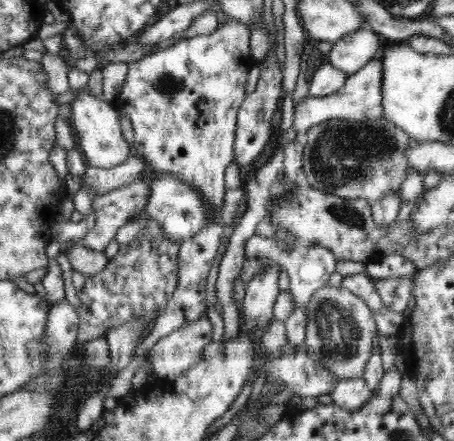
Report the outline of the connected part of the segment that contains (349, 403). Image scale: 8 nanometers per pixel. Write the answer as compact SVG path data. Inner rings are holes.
M363 376L360 378L339 378L336 388L329 394L332 402L346 410L360 410L372 398Z

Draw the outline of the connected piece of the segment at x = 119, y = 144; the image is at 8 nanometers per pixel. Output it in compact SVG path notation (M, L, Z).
M86 87L80 88L75 92L78 98L72 104L72 116L69 119L73 131L76 133L76 148L80 152L84 152L86 160L90 167L98 168L114 168L122 164L133 154L131 143L129 143L122 134L121 122L119 119L120 113L113 104L110 104L100 97L97 97L97 92L90 96L91 92L83 93Z

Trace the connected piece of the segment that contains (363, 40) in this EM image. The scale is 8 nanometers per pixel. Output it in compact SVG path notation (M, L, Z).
M371 29L356 30L333 44L328 54L329 62L351 75L373 58L377 58L379 48L380 38L377 33Z

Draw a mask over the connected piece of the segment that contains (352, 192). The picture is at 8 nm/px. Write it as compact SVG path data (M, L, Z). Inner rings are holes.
M386 117L350 121L348 119L330 119L307 130L307 143L302 150L302 168L310 186L322 190L322 192L339 196L340 198L363 198L369 203L394 194L401 190L402 183L406 180L406 174L411 168L410 162L404 156L405 149L413 138L402 128L390 123Z

